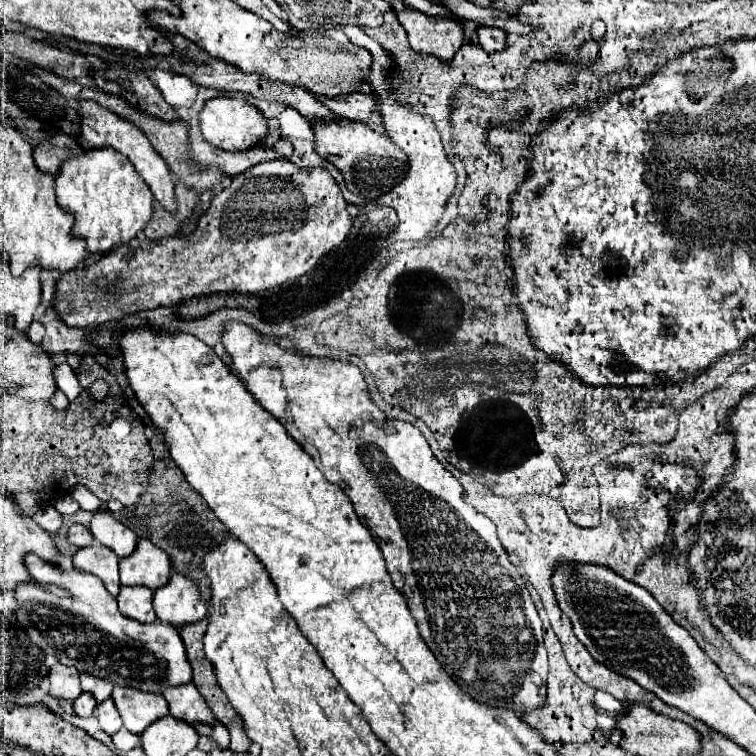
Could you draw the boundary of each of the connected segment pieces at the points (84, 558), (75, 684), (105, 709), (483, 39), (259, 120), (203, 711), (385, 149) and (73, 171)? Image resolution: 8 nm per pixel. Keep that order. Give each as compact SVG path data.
M101 544L81 548L73 556L73 568L79 572L89 572L89 574L101 578L105 588L113 596L119 594L119 586L121 586L117 564L119 564L117 554L113 554L113 550L109 550L107 546L101 546Z
M55 664L49 672L49 682L51 682L51 690L49 694L55 698L67 698L67 700L75 700L81 694L81 686L79 686L79 672L73 670L73 666L63 666L63 664Z
M111 698L105 700L105 702L101 702L101 704L97 704L95 716L97 716L97 720L101 722L101 728L103 728L109 736L115 734L115 732L123 726L123 724L121 724L121 716L119 716L119 712L117 712L117 708L115 708L115 704L113 704Z
M479 26L477 28L477 36L479 36L479 46L485 52L497 52L505 48L505 32L491 28L491 26Z
M217 96L217 98L207 100L199 114L199 128L201 128L203 138L211 146L217 146L227 152L247 150L267 134L263 114L255 106L247 104L245 98L233 98L233 96Z
M193 684L169 688L163 696L169 704L169 716L189 722L197 734L209 736L219 748L229 746L229 732L221 726L221 722L217 722L217 718L213 718L213 712L205 706L205 700Z
M335 118L335 120L311 120L313 128L313 150L323 156L327 162L331 162L345 178L347 188L353 194L363 192L367 198L373 198L373 194L389 192L393 184L397 184L405 170L407 170L407 158L403 150L393 146L385 134L379 130L373 130L365 122L353 122L345 118Z
M109 146L85 150L83 154L63 160L61 168L55 176L55 192L57 192L57 202L61 204L61 208L69 210L75 216L73 234L85 238L89 254L103 256L111 248L127 244L131 238L137 236L137 232L141 232L145 228L145 224L149 222L151 212L153 212L153 194L151 194L149 186L133 170L133 164L123 154L119 154L117 150L113 150Z

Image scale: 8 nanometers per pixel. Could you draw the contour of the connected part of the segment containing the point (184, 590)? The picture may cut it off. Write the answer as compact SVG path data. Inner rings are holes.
M171 574L167 586L155 590L153 608L163 624L183 628L207 618L207 604L199 598L195 582L183 574Z

